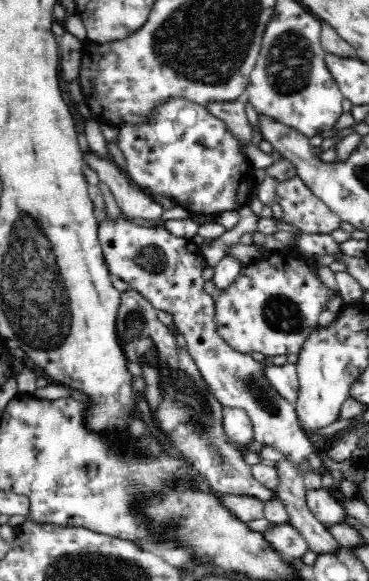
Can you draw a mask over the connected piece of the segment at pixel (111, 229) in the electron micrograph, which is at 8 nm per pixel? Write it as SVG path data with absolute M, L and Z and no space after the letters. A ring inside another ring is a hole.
M119 216L118 219L105 218L98 225L98 241L103 249L109 274L119 276L131 287L132 291L136 291L141 297L144 297L153 308L171 314L173 324L177 328L177 335L181 334L181 337L185 338L186 350L183 354L201 372L209 392L217 397L217 401L221 402L223 408L239 407L245 410L254 427L254 440L262 446L271 446L277 450L281 457L290 462L303 478L311 472L317 472L309 463L309 456L315 450L310 443L308 433L300 426L295 404L285 400L272 386L268 385L264 377L265 364L263 362L255 362L247 353L233 351L233 348L217 335L214 297L206 294L204 290L206 281L202 272L207 266L207 262L200 251L200 245L197 245L197 242L192 239L177 238L164 226L154 228L137 226L136 223L129 222L125 216Z

